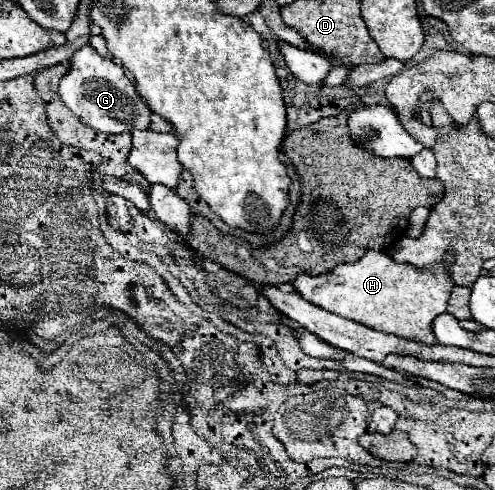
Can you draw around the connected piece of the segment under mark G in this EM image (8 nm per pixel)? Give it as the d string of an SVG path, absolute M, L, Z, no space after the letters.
M93 47L76 51L70 59L70 71L60 79L58 95L64 105L80 119L84 125L100 133L124 133L132 129L148 129L150 107L138 95L134 83L126 77L124 69L114 61L100 57Z

